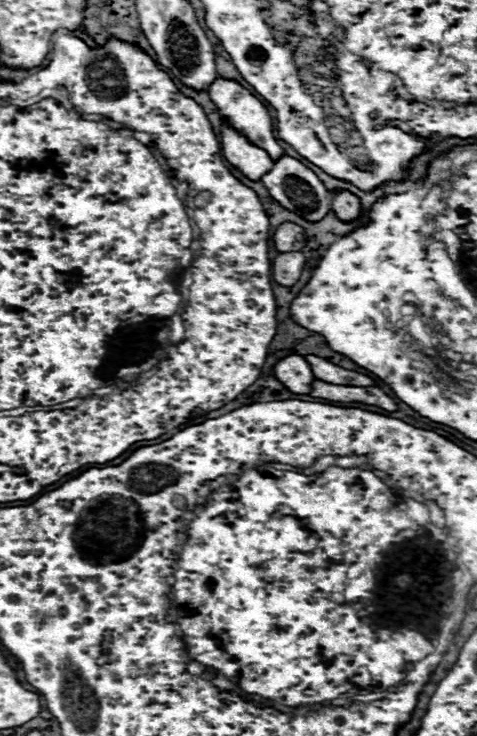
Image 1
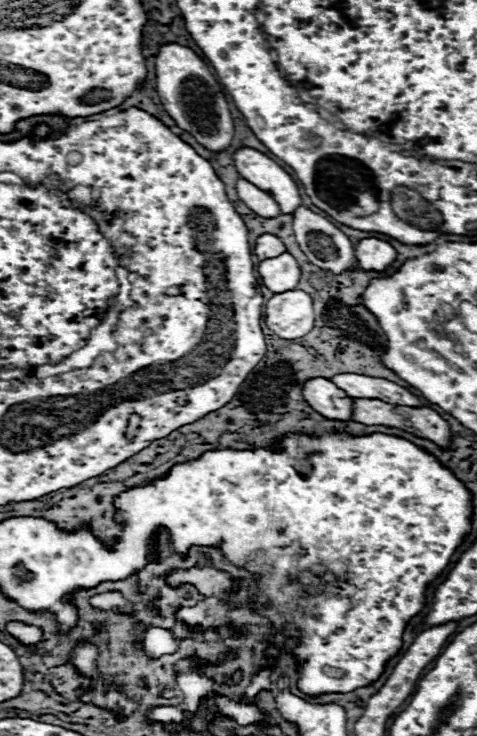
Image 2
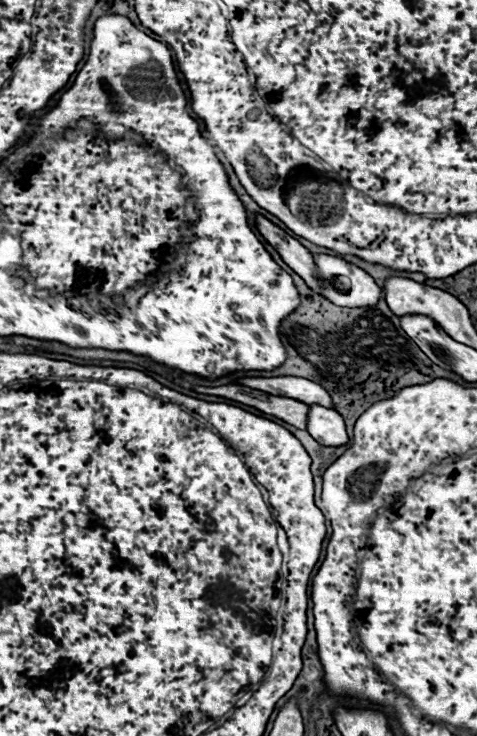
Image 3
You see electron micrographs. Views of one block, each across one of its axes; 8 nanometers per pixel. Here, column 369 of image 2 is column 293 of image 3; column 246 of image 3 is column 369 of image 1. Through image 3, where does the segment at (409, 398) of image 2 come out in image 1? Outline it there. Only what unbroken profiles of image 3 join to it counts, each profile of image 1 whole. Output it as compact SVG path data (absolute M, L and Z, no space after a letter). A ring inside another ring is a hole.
M306 356L314 376L318 380L324 380L328 384L356 384L356 386L374 386L374 380L364 376L364 374L358 374L354 370L346 370L342 366L336 366L324 358L318 358L318 356Z

